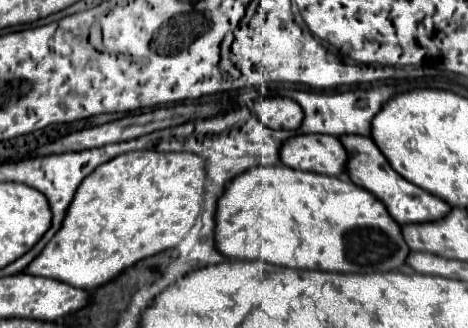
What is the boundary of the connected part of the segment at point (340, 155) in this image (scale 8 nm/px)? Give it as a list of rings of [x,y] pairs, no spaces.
[[[298,134],[282,144],[280,162],[296,170],[338,176],[344,172],[346,150],[336,136]]]

